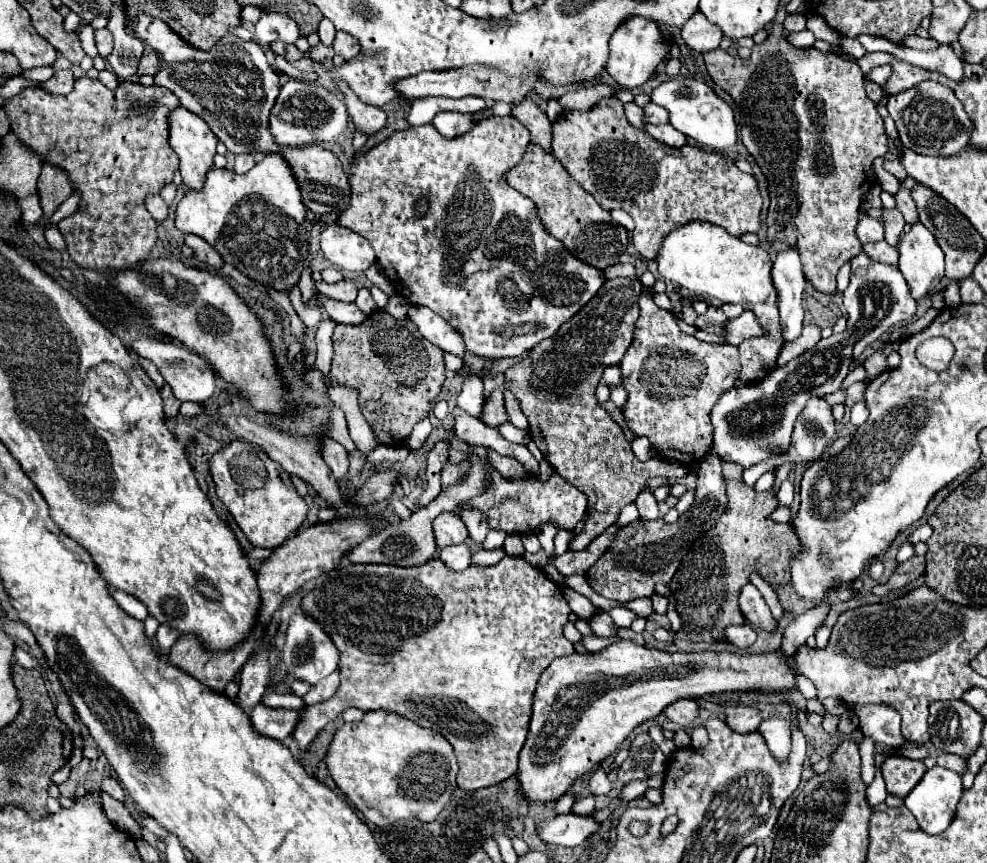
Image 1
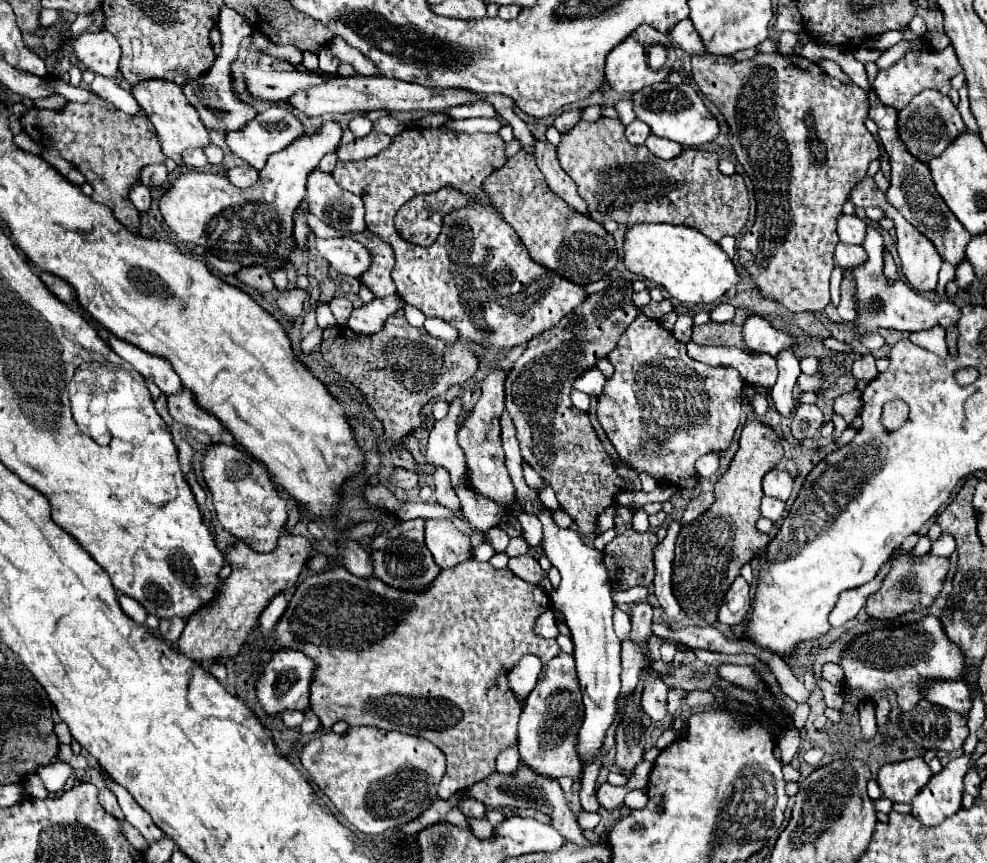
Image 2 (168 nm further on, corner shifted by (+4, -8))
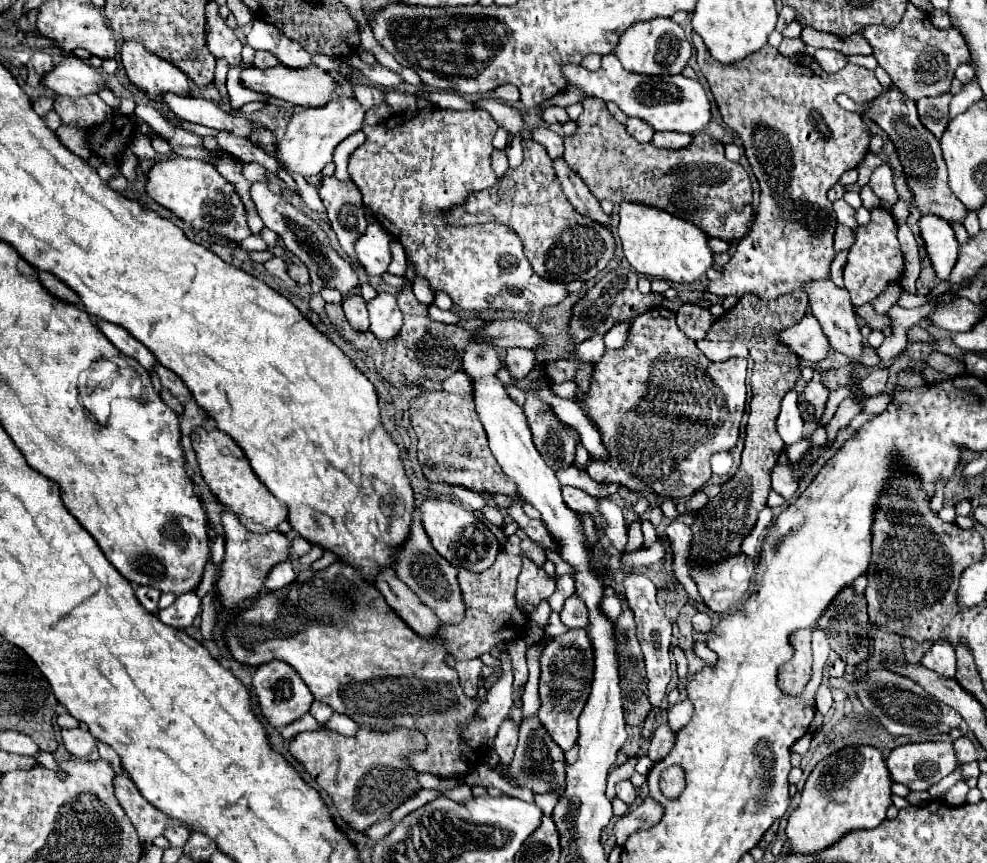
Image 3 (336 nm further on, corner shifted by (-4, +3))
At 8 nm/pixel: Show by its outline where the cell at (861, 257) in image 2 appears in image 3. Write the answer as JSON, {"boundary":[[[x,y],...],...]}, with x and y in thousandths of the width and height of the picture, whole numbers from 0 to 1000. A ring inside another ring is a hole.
{"boundary":[[[848,260],[844,278],[846,278],[846,292],[852,292],[852,290],[860,290],[860,287],[864,285],[864,280],[866,280],[862,264],[858,264],[858,262],[854,262],[854,260]]]}

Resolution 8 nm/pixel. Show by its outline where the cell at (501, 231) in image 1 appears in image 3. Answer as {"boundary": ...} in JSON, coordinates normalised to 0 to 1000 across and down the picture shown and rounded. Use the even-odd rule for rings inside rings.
{"boundary":[[[449,125],[437,130],[404,130],[388,144],[368,144],[366,151],[372,162],[356,178],[354,204],[364,216],[368,234],[378,243],[386,262],[408,283],[412,297],[420,306],[420,315],[431,320],[441,338],[451,336],[459,352],[469,359],[520,359],[528,364],[546,364],[550,357],[566,352],[574,343],[572,329],[550,324],[540,315],[530,294],[528,278],[516,264],[502,257],[457,262],[449,253],[449,246],[468,238],[476,224],[496,218],[504,210],[497,192],[497,162],[504,153],[504,144],[495,130]]]}

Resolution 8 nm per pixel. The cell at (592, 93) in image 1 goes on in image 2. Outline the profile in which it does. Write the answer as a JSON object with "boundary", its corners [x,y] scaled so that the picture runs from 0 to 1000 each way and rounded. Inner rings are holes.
{"boundary":[[[579,126],[579,129],[572,129],[572,131],[568,131],[566,136],[562,136],[562,147],[568,152],[568,154],[574,154],[579,147],[583,147],[585,145],[585,140],[589,138],[589,126]]]}

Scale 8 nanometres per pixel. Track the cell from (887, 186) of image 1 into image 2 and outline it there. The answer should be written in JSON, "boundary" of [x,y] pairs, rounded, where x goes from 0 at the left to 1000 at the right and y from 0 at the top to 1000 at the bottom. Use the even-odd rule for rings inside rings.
{"boundary":[[[880,105],[880,136],[891,145],[891,159],[895,163],[895,170],[903,187],[903,217],[897,224],[899,233],[925,261],[929,263],[951,291],[953,300],[957,305],[964,305],[966,309],[972,309],[972,305],[978,300],[980,282],[984,279],[982,268],[970,256],[970,251],[964,247],[964,242],[955,235],[955,231],[949,226],[947,214],[943,212],[943,203],[937,189],[931,189],[925,180],[919,177],[915,166],[909,156],[909,126],[895,122],[887,105]]]}

